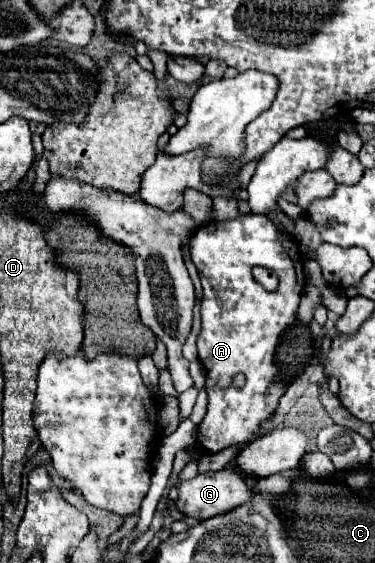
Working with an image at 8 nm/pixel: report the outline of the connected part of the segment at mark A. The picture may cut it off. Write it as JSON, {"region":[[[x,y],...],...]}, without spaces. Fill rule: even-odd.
{"region":[[[238,216],[228,222],[210,222],[202,226],[190,238],[190,256],[194,266],[198,268],[202,280],[202,332],[198,336],[198,358],[206,370],[206,392],[208,392],[208,412],[198,426],[198,442],[208,452],[220,452],[232,444],[242,444],[258,432],[260,422],[272,416],[278,406],[280,396],[286,388],[276,380],[274,366],[274,350],[278,338],[286,326],[290,326],[296,318],[296,310],[302,298],[302,290],[306,286],[306,276],[302,268],[302,256],[298,250],[298,242],[284,234],[276,224],[266,220],[266,216]],[[254,266],[264,266],[276,272],[280,284],[274,292],[264,290],[252,276]],[[242,372],[246,376],[246,384],[236,388],[230,384],[232,376]]]}

